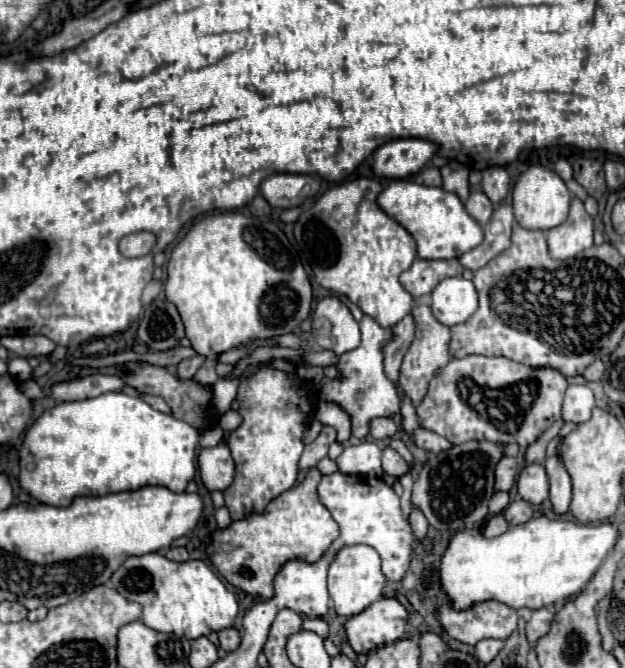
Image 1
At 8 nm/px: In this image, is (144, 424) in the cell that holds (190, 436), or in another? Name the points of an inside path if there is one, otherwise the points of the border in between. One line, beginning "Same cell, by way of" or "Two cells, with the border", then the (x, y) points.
Same cell, by way of (190, 432), (178, 432)

